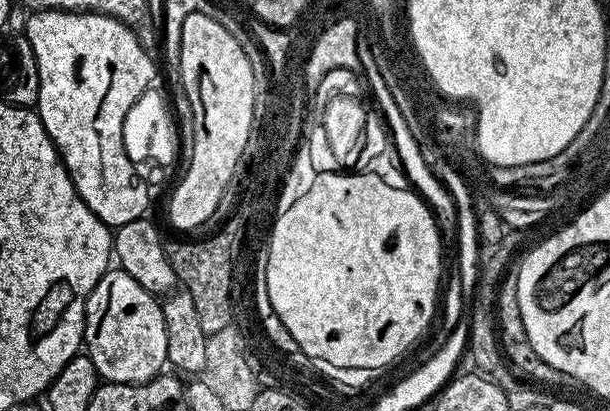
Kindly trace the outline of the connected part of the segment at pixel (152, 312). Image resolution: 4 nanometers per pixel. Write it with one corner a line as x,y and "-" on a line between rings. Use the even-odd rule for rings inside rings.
119,267
107,269
90,292
86,301
86,332
84,334
84,353
92,359
99,378
115,385
142,385
167,368
168,331
164,327
164,315
159,298
149,293

